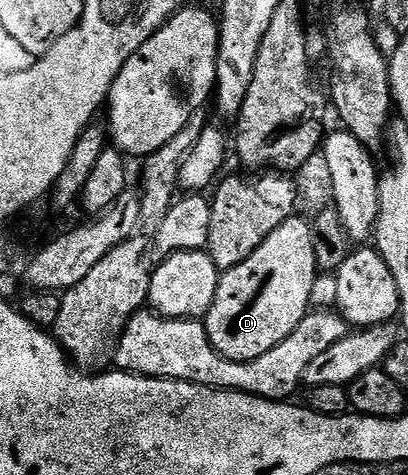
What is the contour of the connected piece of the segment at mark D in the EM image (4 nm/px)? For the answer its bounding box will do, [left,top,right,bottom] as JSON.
[202,215,318,361]

